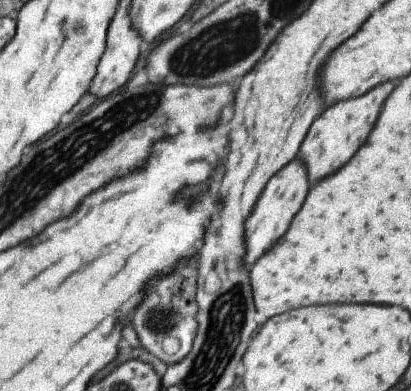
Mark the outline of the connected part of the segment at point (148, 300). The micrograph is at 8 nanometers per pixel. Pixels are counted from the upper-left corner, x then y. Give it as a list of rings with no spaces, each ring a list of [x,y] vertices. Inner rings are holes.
[[[193,256],[177,270],[149,280],[149,284],[145,284],[145,296],[133,312],[131,326],[135,328],[141,347],[161,359],[166,366],[181,360],[189,352],[196,335],[197,277],[197,258]]]

